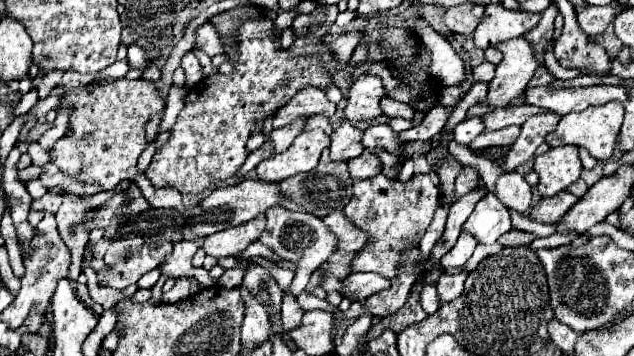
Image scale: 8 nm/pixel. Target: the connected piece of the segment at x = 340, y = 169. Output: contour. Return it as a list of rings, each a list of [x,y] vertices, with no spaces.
[[[325,149],[321,153],[321,161],[319,161],[319,165],[313,171],[301,173],[301,175],[293,175],[291,179],[285,179],[279,185],[281,185],[283,193],[291,199],[293,205],[301,205],[305,211],[309,211],[309,213],[313,213],[317,217],[325,217],[325,215],[329,215],[335,209],[343,209],[349,203],[351,193],[353,193],[351,191],[353,179],[351,179],[351,175],[347,171],[347,163],[345,161],[343,163],[341,161],[333,161],[329,157],[329,149]]]

